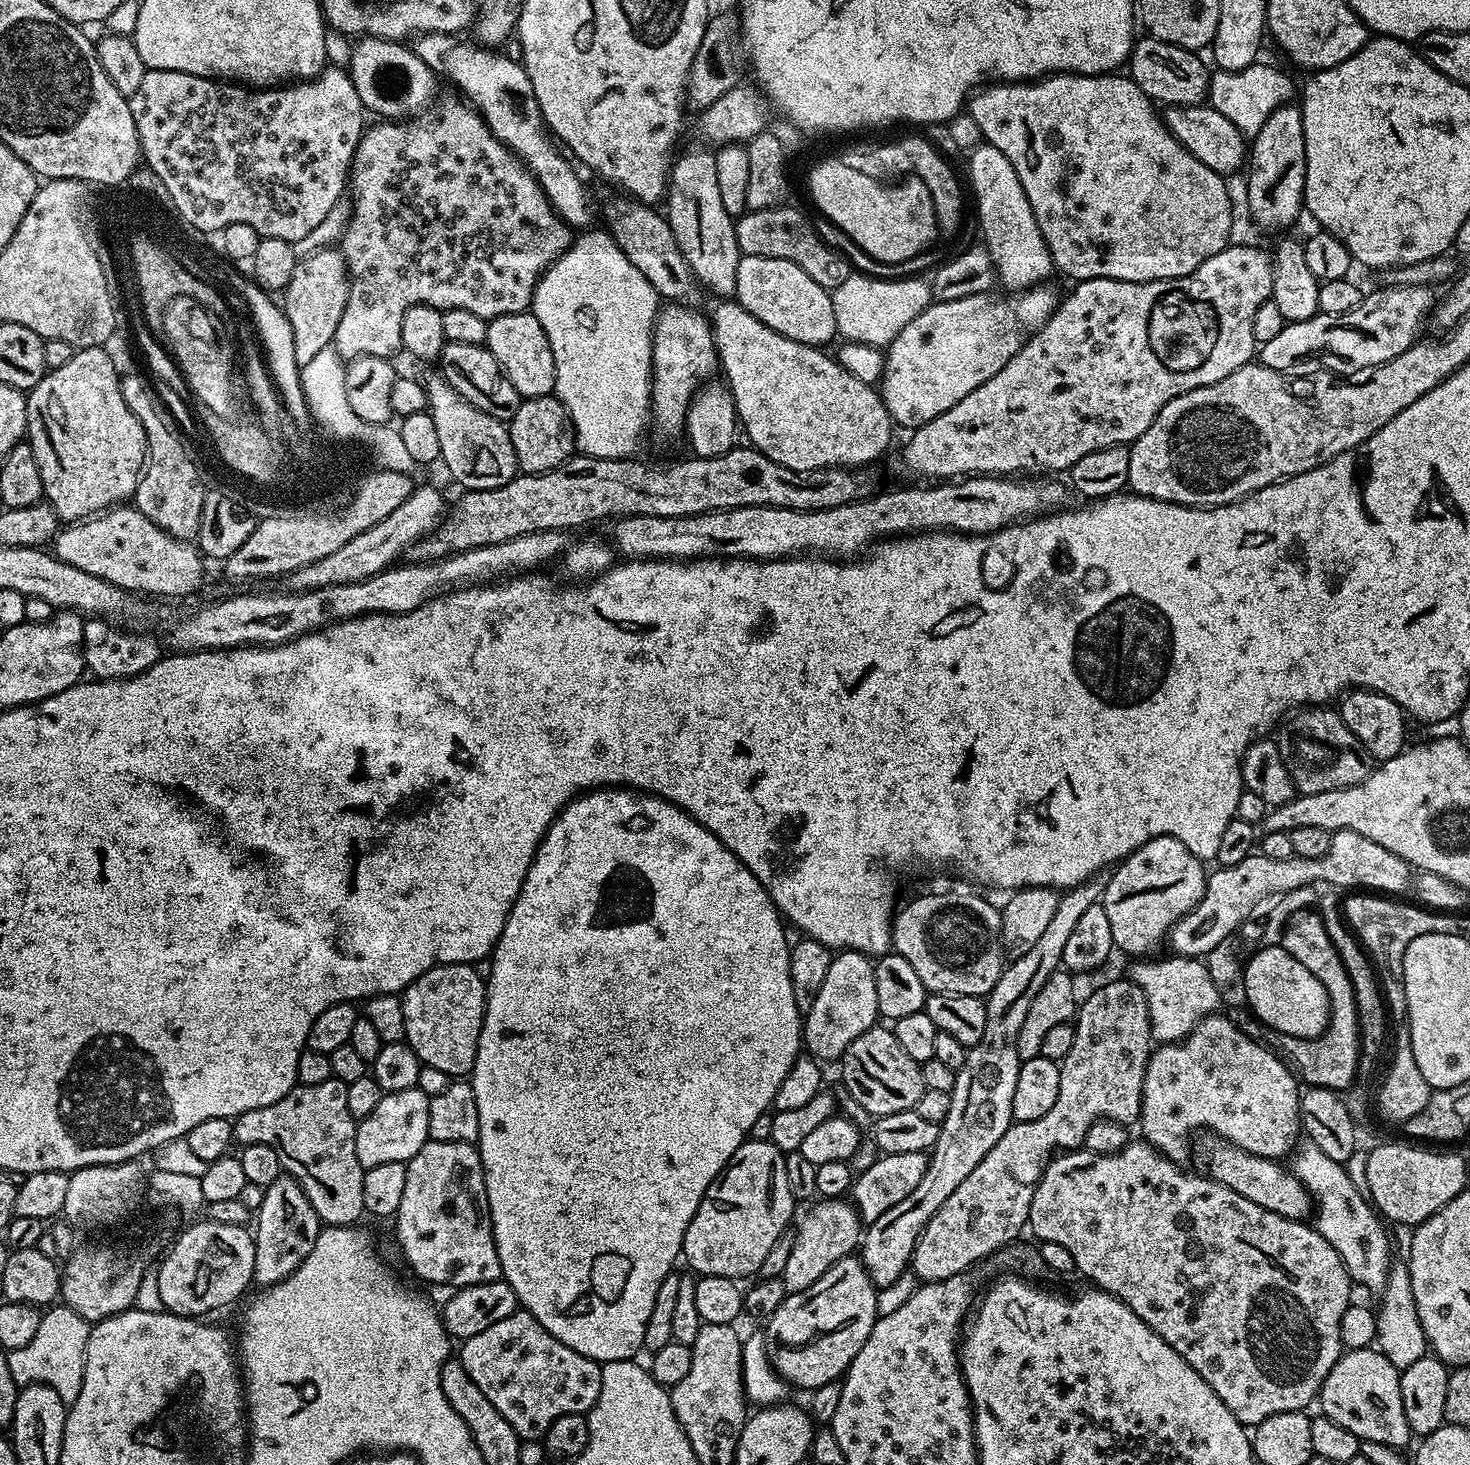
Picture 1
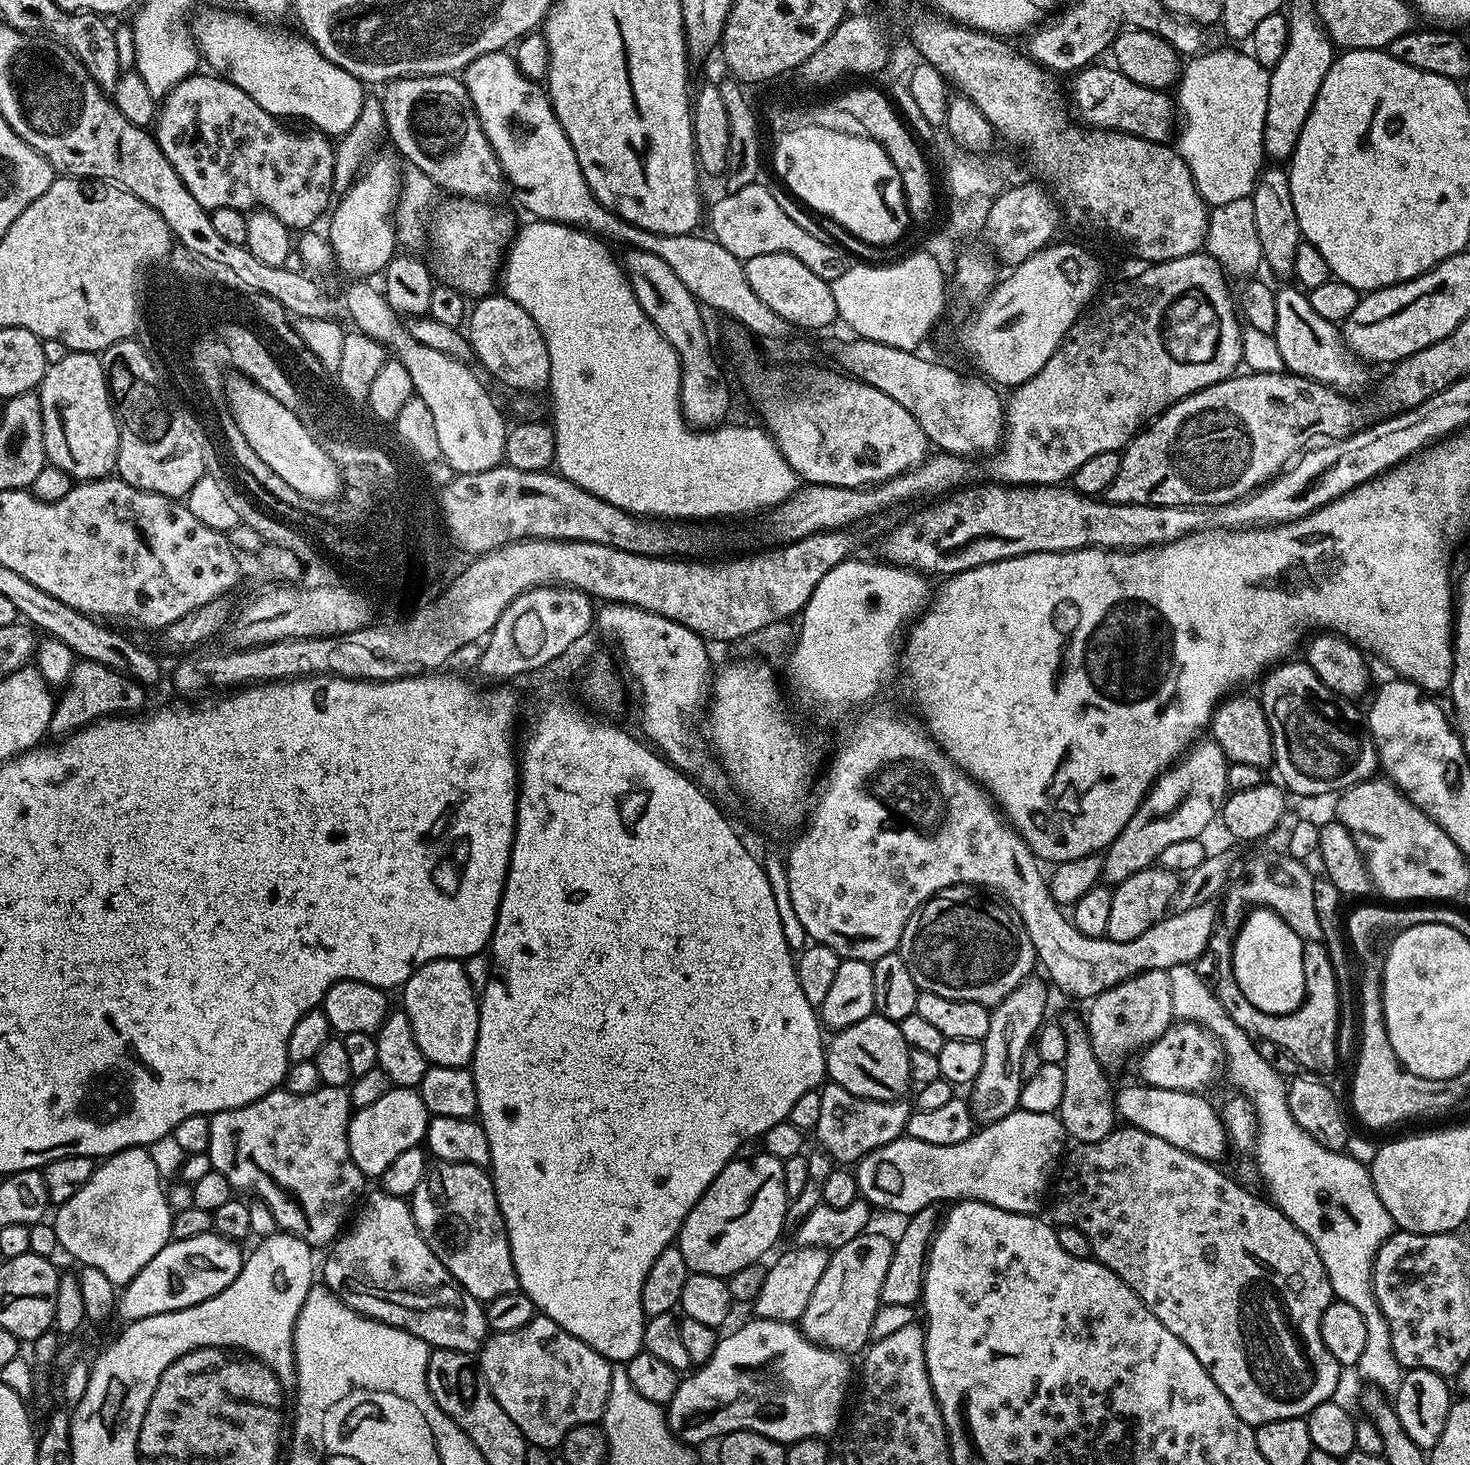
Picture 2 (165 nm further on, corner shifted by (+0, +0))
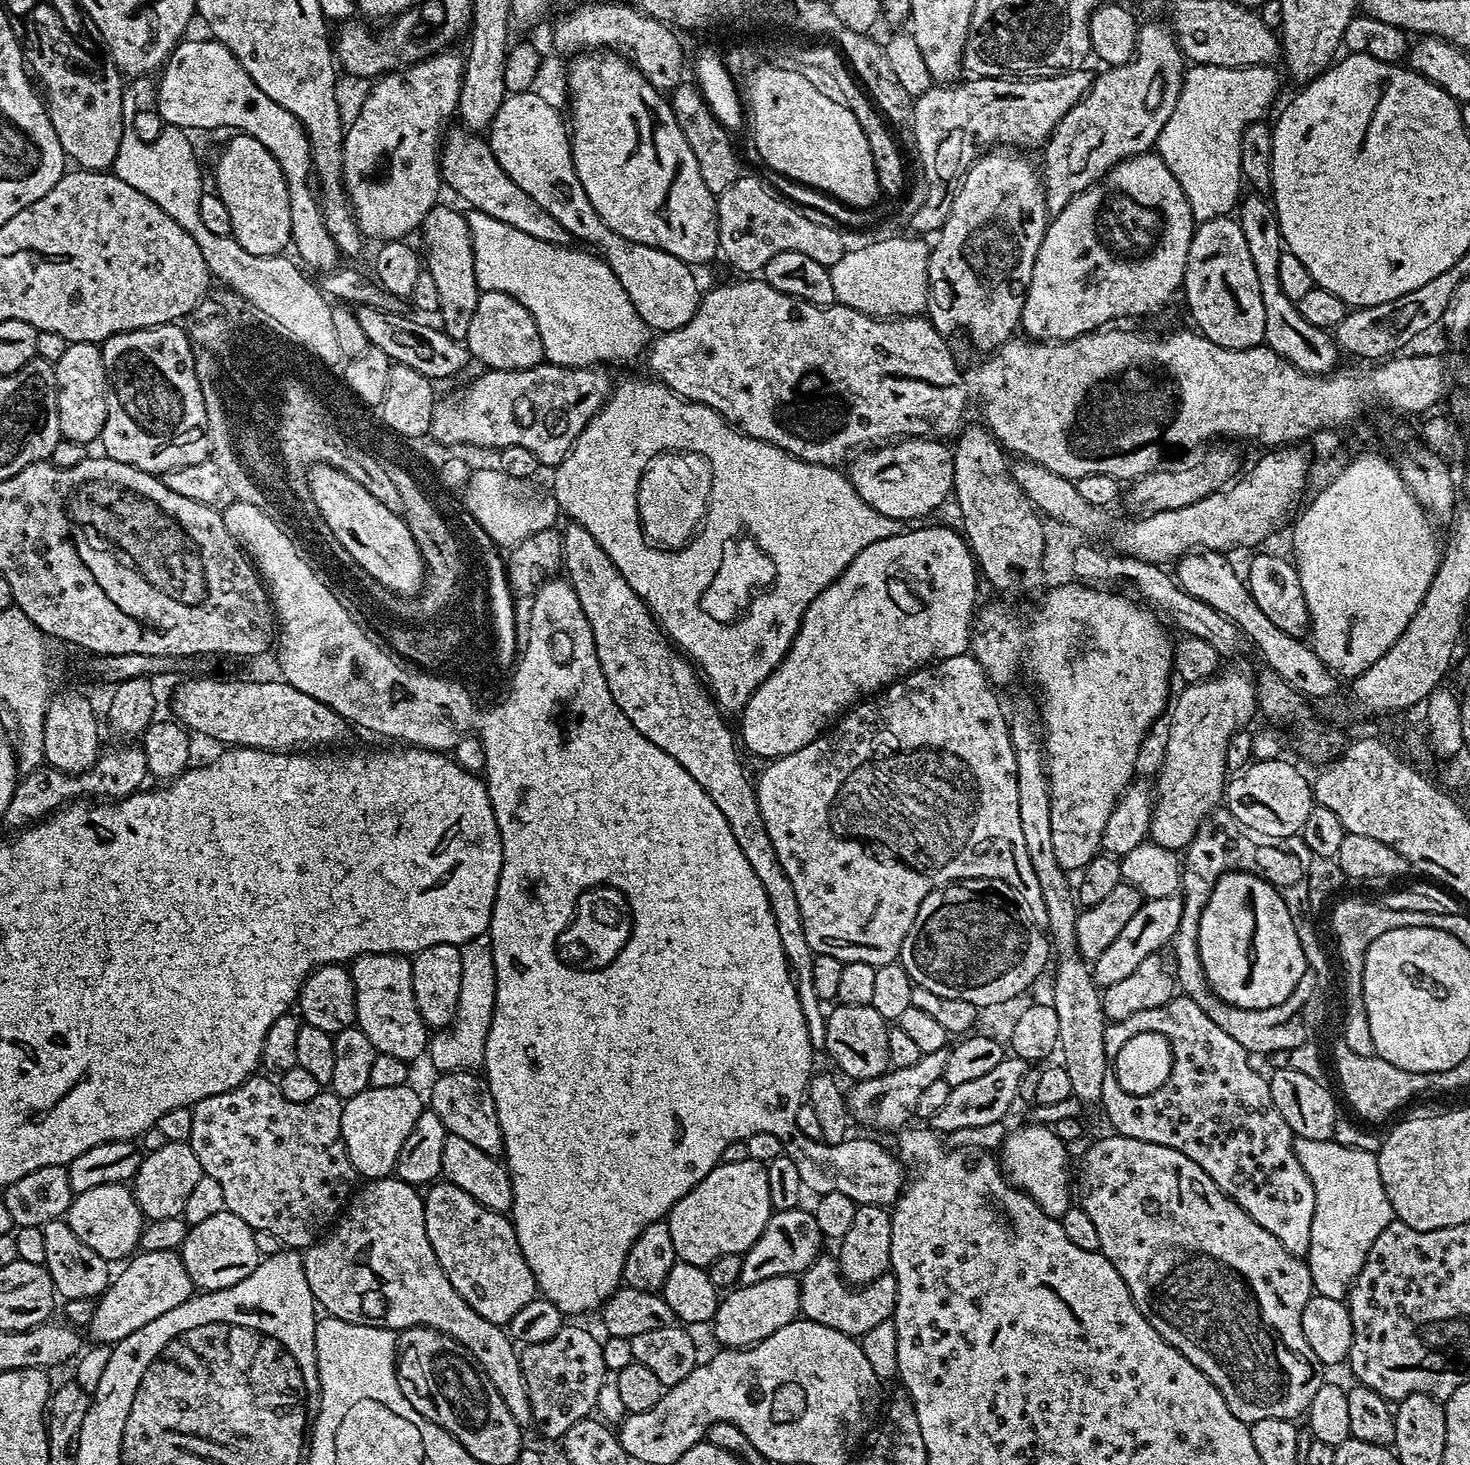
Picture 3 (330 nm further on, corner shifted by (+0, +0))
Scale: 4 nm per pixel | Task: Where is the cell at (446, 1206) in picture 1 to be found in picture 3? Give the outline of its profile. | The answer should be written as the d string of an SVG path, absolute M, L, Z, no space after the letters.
M447 1182L433 1183L423 1197L426 1238L430 1238L430 1246L434 1246L434 1254L446 1278L450 1278L450 1286L486 1322L508 1325L526 1302L538 1296L536 1279L530 1266L526 1266L526 1258L522 1258L511 1219L505 1213L482 1206L466 1190Z

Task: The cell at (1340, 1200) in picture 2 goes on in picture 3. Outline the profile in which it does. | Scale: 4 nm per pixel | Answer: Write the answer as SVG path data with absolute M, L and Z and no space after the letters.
M1334 1138L1297 1139L1292 1149L1298 1162L1302 1162L1302 1170L1306 1170L1306 1178L1310 1178L1314 1186L1314 1218L1310 1222L1310 1250L1306 1257L1312 1275L1312 1287L1317 1296L1344 1300L1366 1262L1370 1246L1374 1246L1378 1234L1382 1234L1382 1230L1386 1230L1386 1226L1390 1226L1394 1219L1390 1198L1386 1198L1386 1186L1382 1186L1382 1174L1378 1174L1376 1153L1342 1146Z

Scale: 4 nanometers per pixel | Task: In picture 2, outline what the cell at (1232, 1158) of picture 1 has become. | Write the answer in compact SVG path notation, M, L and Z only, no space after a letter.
M1135 1083L1125 1088L1117 1087L1114 1092L1116 1115L1125 1125L1146 1130L1146 1134L1154 1134L1154 1138L1162 1138L1162 1142L1170 1142L1170 1146L1178 1146L1178 1150L1186 1150L1186 1154L1194 1154L1209 1162L1220 1162L1230 1152L1223 1117L1217 1105L1215 1108L1207 1100L1207 1095Z

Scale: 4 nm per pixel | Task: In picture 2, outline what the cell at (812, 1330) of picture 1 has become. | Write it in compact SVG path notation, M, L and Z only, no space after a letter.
M865 1230L859 1236L850 1238L850 1242L846 1242L846 1246L835 1249L829 1255L826 1270L822 1273L818 1286L814 1286L814 1294L810 1294L810 1302L806 1302L806 1310L798 1321L800 1331L810 1342L845 1354L853 1354L852 1352L856 1351L859 1353L869 1343L870 1326L874 1322L874 1314L880 1309L882 1282L886 1282L886 1270L890 1270L894 1243L891 1235L883 1236L880 1232L872 1231Z

